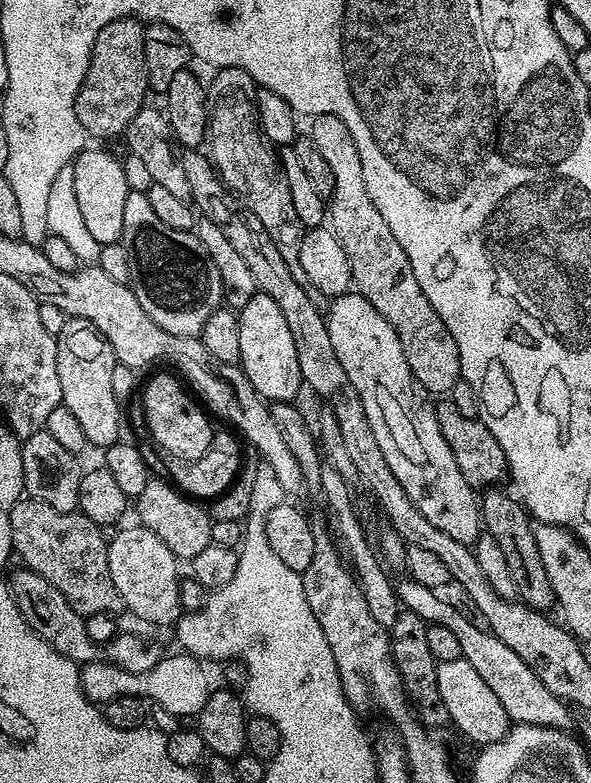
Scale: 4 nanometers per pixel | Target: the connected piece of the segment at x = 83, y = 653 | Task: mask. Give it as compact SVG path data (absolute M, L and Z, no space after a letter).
M23 566L17 568L17 572L10 576L10 587L18 602L18 610L22 610L22 614L28 620L28 625L67 660L75 660L80 666L91 661L97 655L95 652L98 652L98 645L86 634L85 617L80 616L78 610L70 606L62 590L46 582L42 574Z

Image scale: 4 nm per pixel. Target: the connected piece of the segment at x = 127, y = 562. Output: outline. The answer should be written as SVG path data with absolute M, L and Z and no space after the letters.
M143 526L136 528L121 527L116 537L108 540L108 565L110 578L114 578L114 586L118 586L118 594L124 599L124 608L132 611L140 620L148 624L175 625L182 615L180 607L180 581L182 573L176 569L178 557L172 553L170 546L158 538L150 529Z

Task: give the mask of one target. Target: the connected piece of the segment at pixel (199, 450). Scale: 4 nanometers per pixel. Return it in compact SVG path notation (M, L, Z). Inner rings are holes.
M160 372L157 376L150 377L148 385L144 388L144 420L148 423L149 434L153 436L149 437L168 456L177 456L183 460L202 458L214 435L214 427L212 428L211 424L213 421L209 413L198 403L197 397L179 379L177 380Z

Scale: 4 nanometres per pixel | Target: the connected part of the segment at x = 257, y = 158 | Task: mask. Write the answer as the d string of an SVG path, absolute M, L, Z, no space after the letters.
M221 68L215 73L212 81L207 81L206 95L208 98L208 135L206 152L221 180L245 208L251 210L266 226L266 234L270 234L270 242L278 246L286 267L290 269L290 278L306 290L310 302L323 309L326 297L306 278L306 270L302 270L300 261L300 239L305 229L300 227L298 214L294 211L294 202L290 199L290 186L284 176L281 157L277 149L264 137L260 129L260 116L256 113L257 83L246 70L241 68Z

